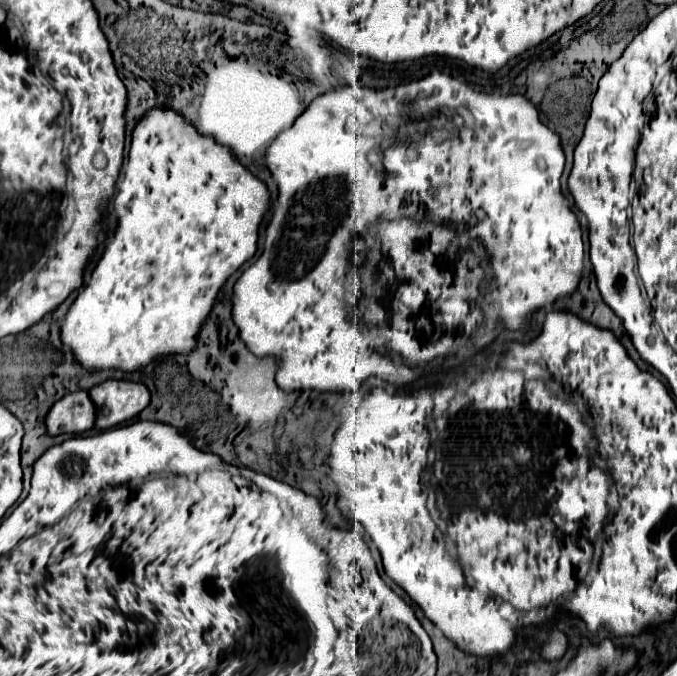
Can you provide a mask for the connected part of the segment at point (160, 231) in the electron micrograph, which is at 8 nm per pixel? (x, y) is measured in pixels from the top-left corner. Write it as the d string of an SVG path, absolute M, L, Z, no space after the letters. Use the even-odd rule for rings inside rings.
M151 109L147 117L139 121L139 125L133 131L133 141L131 141L131 149L129 149L125 166L123 185L119 188L119 193L113 203L115 213L117 213L115 237L107 245L97 267L93 269L91 279L77 291L77 299L71 305L67 319L63 321L63 343L67 343L75 351L75 359L79 359L83 367L95 367L95 369L113 367L121 371L135 371L159 355L173 355L175 351L191 351L191 347L195 347L195 335L199 333L199 327L203 319L207 317L207 311L211 311L211 303L215 295L219 293L221 285L233 271L237 271L237 267L241 267L245 261L249 261L255 255L257 229L269 207L269 191L265 183L259 181L255 175L251 175L241 163L237 163L233 153L227 147L217 145L211 137L201 137L191 123L187 123L181 115L175 115L175 111L171 109Z

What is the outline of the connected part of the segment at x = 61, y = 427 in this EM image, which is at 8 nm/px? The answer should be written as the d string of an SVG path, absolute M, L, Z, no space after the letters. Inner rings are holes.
M87 391L69 393L47 413L47 431L51 431L51 435L83 433L95 425L95 413L95 405Z

